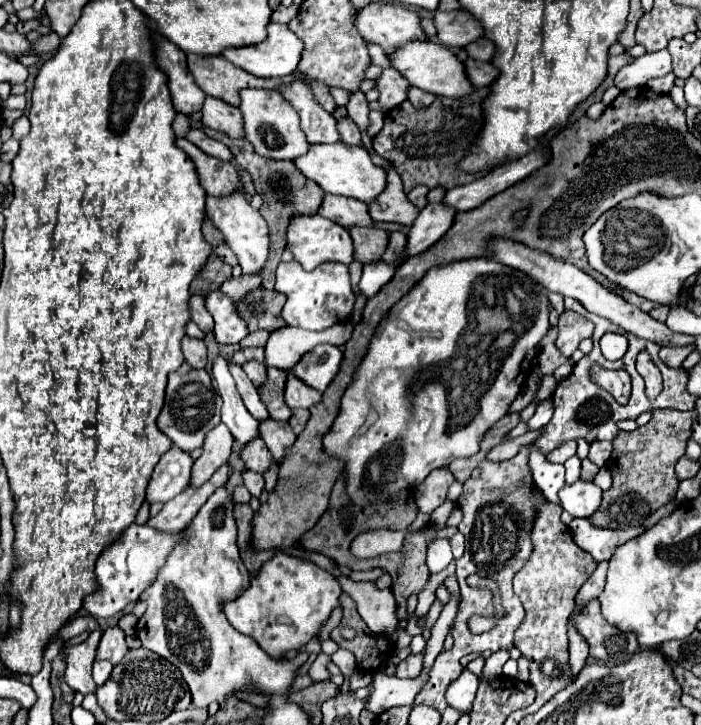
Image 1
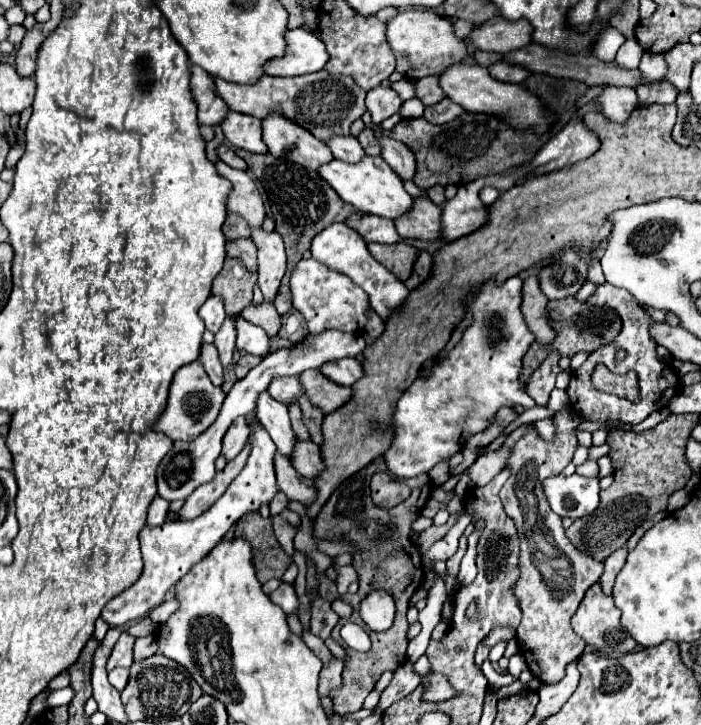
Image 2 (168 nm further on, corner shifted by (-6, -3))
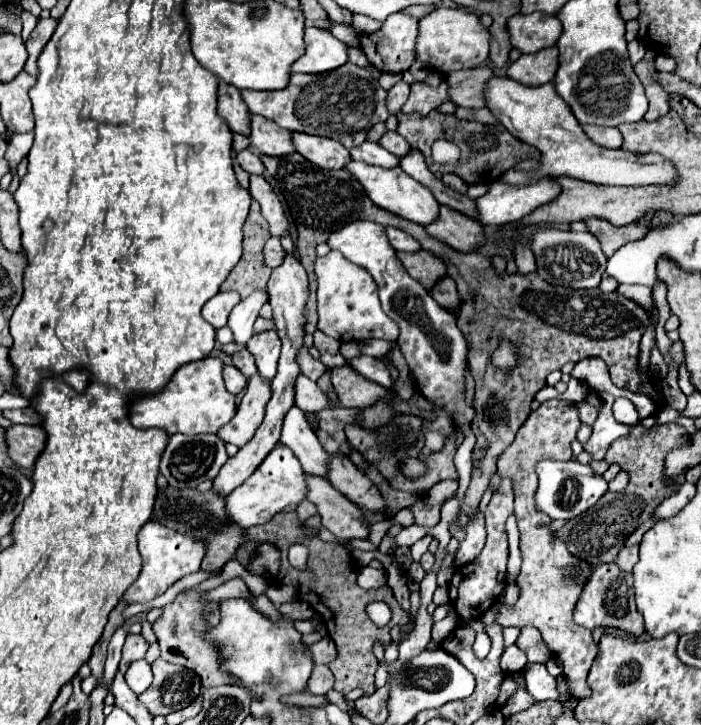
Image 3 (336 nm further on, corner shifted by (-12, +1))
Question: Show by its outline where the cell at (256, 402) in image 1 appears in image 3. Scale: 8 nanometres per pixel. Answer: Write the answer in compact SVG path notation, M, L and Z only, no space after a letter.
M292 408L282 426L280 442L288 446L294 456L300 460L306 474L328 478L328 452L320 446L316 434L308 426L304 412L300 408Z

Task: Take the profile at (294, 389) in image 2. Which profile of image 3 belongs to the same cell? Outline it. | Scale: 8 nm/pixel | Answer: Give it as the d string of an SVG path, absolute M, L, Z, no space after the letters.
M300 376L296 380L296 406L304 412L320 412L330 406L330 398L318 388L316 382L306 376Z

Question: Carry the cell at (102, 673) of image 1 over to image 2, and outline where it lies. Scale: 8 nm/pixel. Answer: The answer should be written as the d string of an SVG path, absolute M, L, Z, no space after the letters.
M114 668L108 672L108 680L116 690L122 690L128 682L128 670L126 668Z

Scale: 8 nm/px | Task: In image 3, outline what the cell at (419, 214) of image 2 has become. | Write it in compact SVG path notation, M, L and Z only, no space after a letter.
M442 206L440 218L432 226L426 226L426 230L434 238L440 238L444 244L448 244L454 250L464 252L464 254L478 250L486 242L484 228L476 220L472 220L448 206Z

